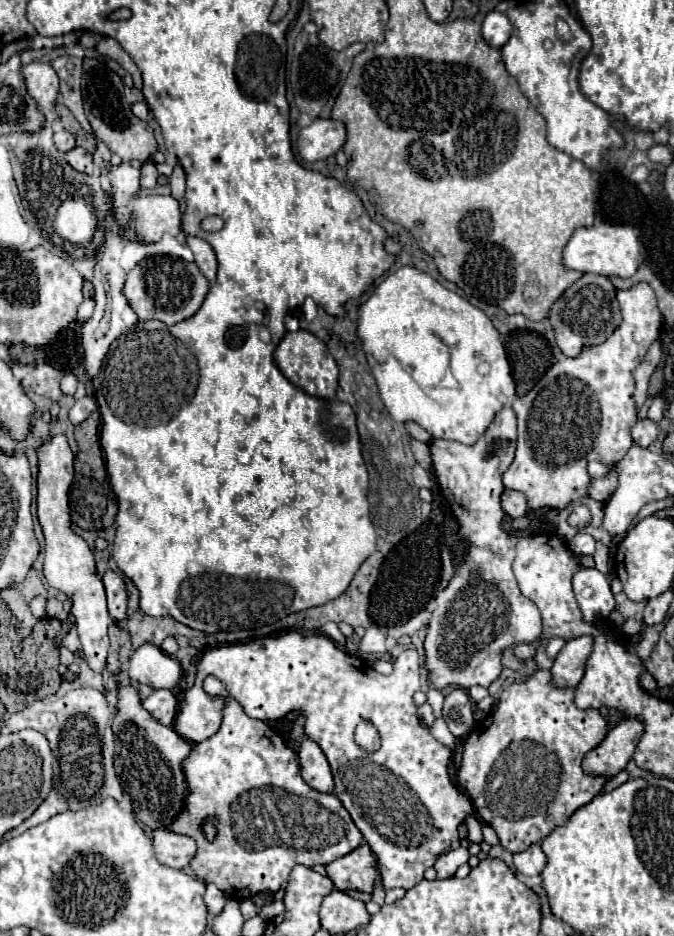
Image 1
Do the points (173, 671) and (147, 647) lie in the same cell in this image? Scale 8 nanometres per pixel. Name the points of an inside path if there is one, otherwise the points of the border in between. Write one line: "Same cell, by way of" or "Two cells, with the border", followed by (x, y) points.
Same cell, by way of (160, 661)

